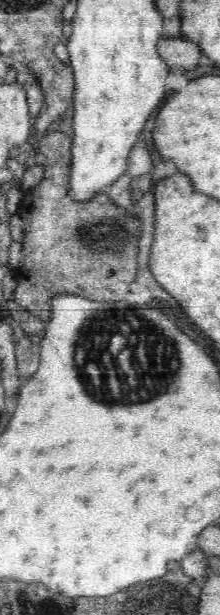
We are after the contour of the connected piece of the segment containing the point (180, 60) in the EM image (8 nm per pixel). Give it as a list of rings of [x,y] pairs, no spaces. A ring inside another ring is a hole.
[[[181,36],[161,38],[157,43],[157,52],[169,68],[181,71],[195,69],[201,58],[199,45]]]

